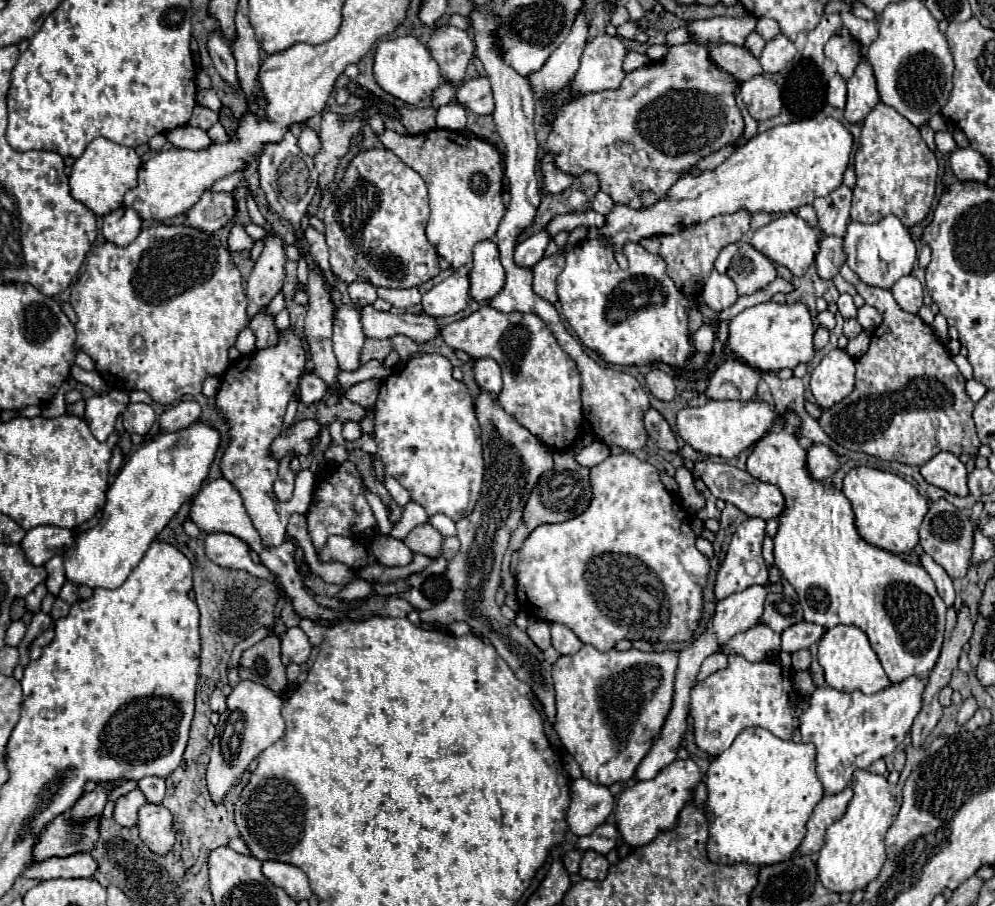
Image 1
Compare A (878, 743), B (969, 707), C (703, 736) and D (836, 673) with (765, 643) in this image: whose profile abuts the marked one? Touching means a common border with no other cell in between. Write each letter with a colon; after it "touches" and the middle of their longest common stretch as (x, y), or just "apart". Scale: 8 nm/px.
A: apart
B: apart
C: touches (749, 659)
D: apart

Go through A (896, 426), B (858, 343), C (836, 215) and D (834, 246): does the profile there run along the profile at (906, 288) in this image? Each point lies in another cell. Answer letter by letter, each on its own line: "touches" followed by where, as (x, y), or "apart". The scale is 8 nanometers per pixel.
A: touches (900, 306)
B: apart
C: apart
D: apart

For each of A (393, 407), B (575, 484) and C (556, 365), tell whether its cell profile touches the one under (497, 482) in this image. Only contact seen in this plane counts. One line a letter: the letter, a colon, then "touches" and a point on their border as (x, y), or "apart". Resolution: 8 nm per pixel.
A: touches (483, 462)
B: touches (521, 515)
C: touches (522, 425)

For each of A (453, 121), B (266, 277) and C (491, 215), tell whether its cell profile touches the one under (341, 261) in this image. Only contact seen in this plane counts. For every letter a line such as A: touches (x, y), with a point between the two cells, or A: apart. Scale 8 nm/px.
A: apart
B: apart
C: touches (427, 196)

